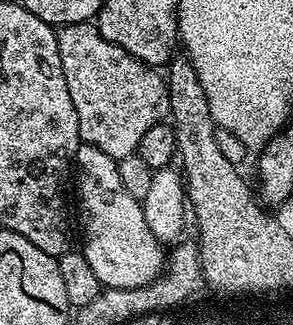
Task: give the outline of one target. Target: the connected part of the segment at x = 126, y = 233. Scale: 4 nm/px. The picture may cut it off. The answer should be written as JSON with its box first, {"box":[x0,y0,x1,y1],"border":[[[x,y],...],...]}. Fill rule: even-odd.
{"box":[74,144,166,290],"border":[[[82,144],[76,149],[74,198],[80,201],[80,218],[84,221],[82,253],[90,260],[90,268],[94,268],[101,287],[125,290],[149,286],[166,265],[166,250],[148,231],[141,199],[122,188],[116,164],[117,159],[106,156],[102,148]]]}

